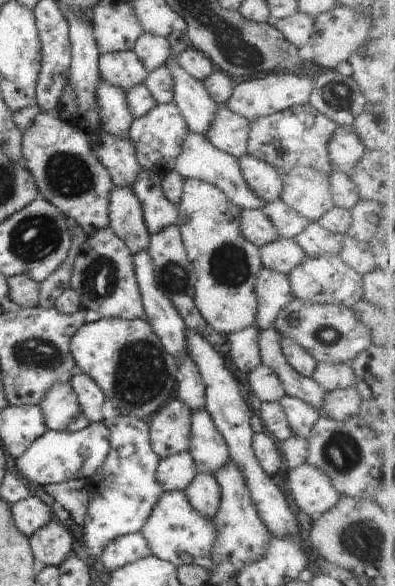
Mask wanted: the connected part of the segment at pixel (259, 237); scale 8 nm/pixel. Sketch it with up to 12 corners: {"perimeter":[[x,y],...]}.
{"perimeter":[[241,210],[240,231],[259,248],[280,237],[265,213]]}

